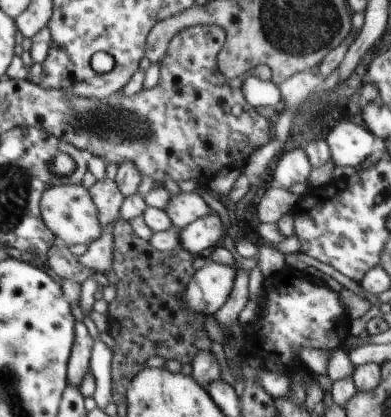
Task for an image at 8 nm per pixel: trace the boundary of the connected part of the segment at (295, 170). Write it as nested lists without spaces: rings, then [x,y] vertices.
[[[300,146],[280,155],[275,171],[273,174],[269,174],[268,181],[287,190],[295,185],[303,188],[311,170],[312,166],[307,158],[307,153],[303,146]]]

